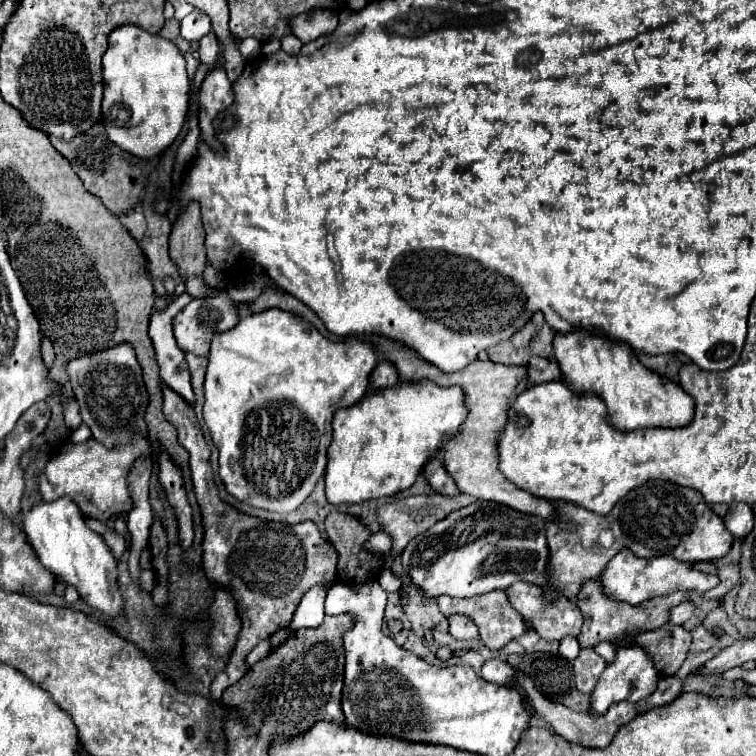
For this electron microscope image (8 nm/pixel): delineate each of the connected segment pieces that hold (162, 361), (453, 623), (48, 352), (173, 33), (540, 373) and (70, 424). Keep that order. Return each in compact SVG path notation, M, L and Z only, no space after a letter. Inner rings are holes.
M184 293L164 313L152 313L148 327L148 335L154 341L154 351L156 351L156 361L160 365L162 381L178 395L182 395L188 403L194 403L194 393L190 387L190 373L184 353L174 341L172 319L192 299L194 298L191 295Z
M452 615L452 617L448 617L448 623L450 623L450 633L452 633L452 637L458 639L458 641L472 641L472 639L478 637L476 623L474 623L470 617Z
M43 337L41 343L42 356L45 367L50 369L53 362L55 361L55 353L52 342L47 337Z
M168 19L168 21L166 21L166 25L164 25L162 31L160 31L160 37L166 37L168 41L172 41L182 53L186 53L186 51L190 49L190 43L180 37L180 25L178 25L176 19Z
M532 357L532 361L528 361L528 383L530 385L556 381L558 377L560 377L560 369L556 363L542 359L542 357Z
M72 399L72 401L68 401L68 403L66 403L66 407L64 407L64 423L66 423L66 427L68 427L70 431L78 429L78 427L80 427L80 423L82 423L80 413L78 413L78 405L76 405L76 401L74 401L74 399Z

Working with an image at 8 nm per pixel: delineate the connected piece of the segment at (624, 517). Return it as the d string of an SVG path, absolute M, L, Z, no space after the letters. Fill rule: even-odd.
M646 481L636 489L630 489L628 495L624 495L610 515L600 517L588 509L582 509L572 503L564 501L550 501L554 505L554 517L546 521L546 537L550 547L550 579L548 589L558 589L568 599L574 599L582 587L584 581L600 577L600 571L606 567L606 563L620 551L630 549L636 553L636 557L660 557L670 555L678 561L696 563L696 561L716 561L730 553L734 537L724 527L724 521L706 505L704 497L696 493L696 489L684 489L670 481Z

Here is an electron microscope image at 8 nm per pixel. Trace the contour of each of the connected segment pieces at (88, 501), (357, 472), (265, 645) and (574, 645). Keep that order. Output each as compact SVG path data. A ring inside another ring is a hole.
M136 437L136 441L120 449L106 449L94 439L88 439L78 445L68 443L60 449L60 453L56 453L48 461L46 471L40 477L42 497L44 501L54 501L64 495L72 497L84 513L90 513L96 519L130 511L132 501L128 501L130 495L128 495L128 485L126 485L126 471L134 463L134 459L144 453L152 453L152 447L142 437ZM86 505L90 505L90 509Z
M432 381L370 391L356 405L334 413L334 437L324 473L326 499L332 505L362 503L408 489L424 463L438 453L444 437L458 431L466 419L460 387L442 389Z
M270 638L262 640L254 649L253 649L253 661L246 661L246 666L250 669L254 664L263 660L270 652Z
M567 636L562 641L560 641L560 655L562 657L566 657L566 659L576 659L578 657L578 654L580 653L581 647L578 643L577 638Z

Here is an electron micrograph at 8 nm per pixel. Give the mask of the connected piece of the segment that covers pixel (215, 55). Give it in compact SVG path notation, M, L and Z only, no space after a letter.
M212 31L200 39L198 53L200 53L200 63L212 65L212 67L218 63L218 59L220 59L220 45L218 45L218 39L216 39L216 35Z

